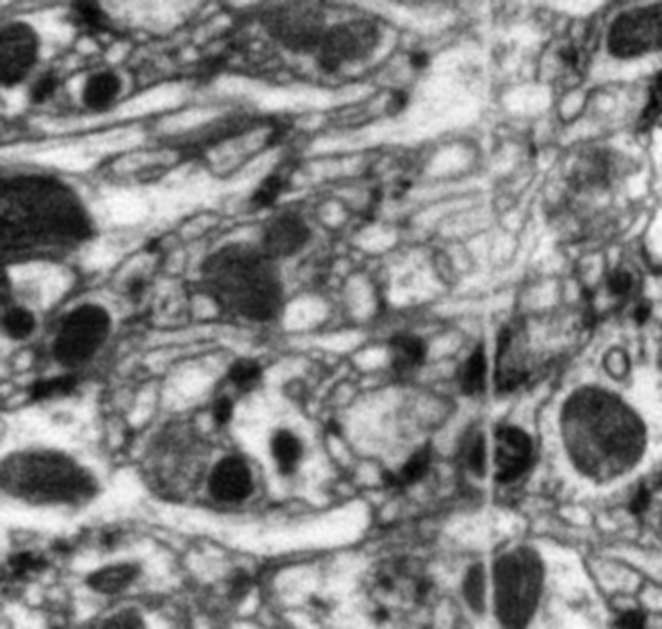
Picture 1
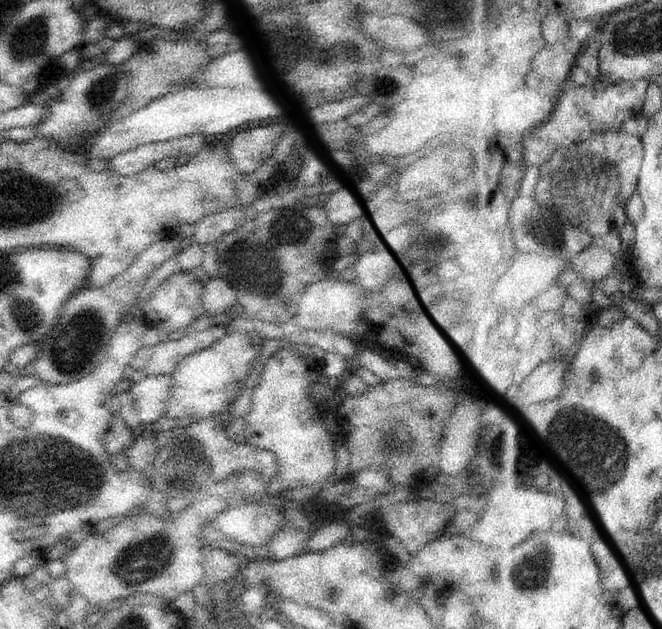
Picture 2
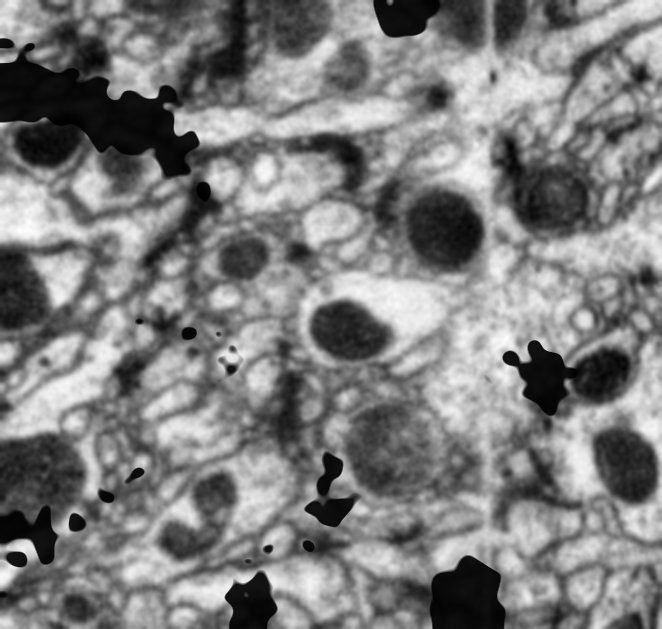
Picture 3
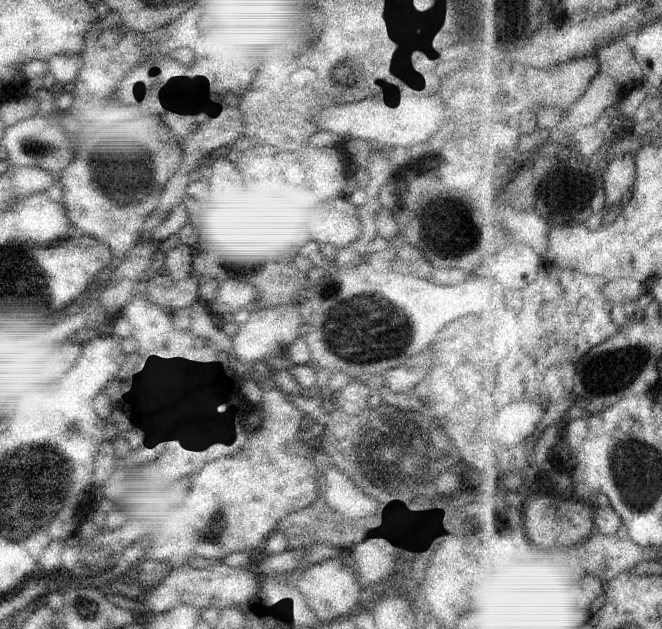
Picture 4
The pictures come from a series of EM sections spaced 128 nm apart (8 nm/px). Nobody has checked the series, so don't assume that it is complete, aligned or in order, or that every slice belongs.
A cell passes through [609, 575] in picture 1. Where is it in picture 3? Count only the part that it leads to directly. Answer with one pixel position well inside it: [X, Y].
[584, 589]

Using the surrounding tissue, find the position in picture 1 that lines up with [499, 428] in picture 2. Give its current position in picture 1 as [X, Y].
[480, 440]

